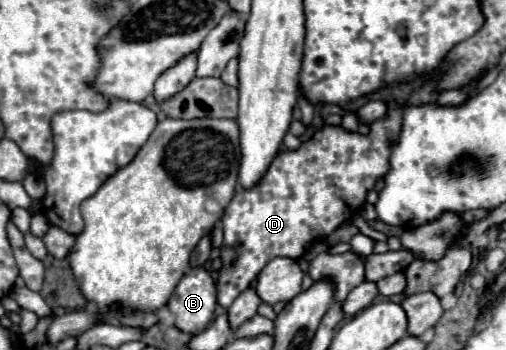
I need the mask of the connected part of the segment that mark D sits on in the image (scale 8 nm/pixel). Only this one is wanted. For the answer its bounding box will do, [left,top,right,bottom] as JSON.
[216,103,400,309]

